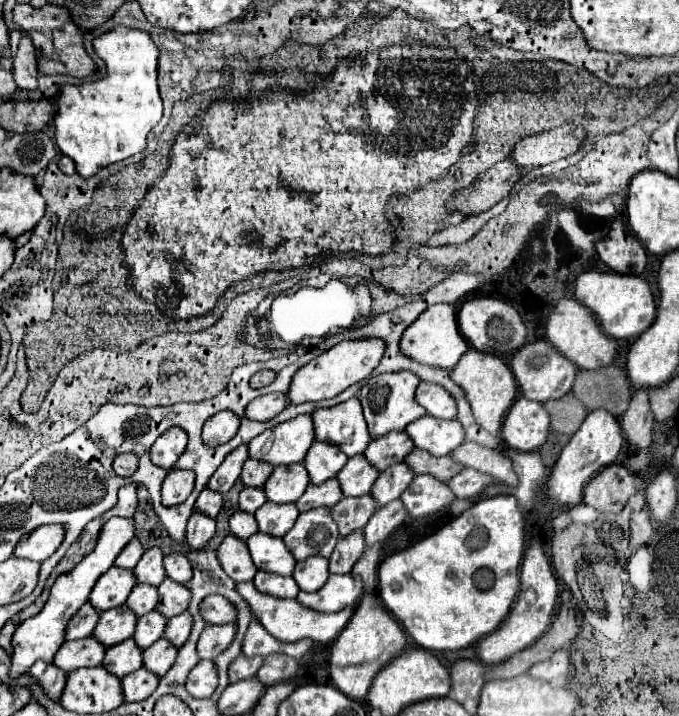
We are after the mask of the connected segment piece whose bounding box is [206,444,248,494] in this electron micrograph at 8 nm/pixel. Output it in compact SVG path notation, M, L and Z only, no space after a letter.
M246 444L238 446L236 450L232 450L232 452L224 458L224 462L218 466L218 470L212 474L212 478L208 480L208 486L206 486L206 488L214 490L214 492L226 494L226 492L234 486L234 482L238 480L240 470L242 470L242 464L246 462L246 458L248 458L248 448L246 448Z

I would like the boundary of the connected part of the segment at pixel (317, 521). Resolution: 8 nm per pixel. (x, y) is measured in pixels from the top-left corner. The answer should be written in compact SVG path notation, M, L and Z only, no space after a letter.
M314 508L300 514L292 530L282 540L296 562L306 560L308 556L330 558L338 542L338 528L330 518L328 508Z

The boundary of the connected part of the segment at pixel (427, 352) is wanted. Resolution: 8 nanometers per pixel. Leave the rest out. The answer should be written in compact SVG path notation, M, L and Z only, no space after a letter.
M452 304L430 306L426 312L422 312L418 316L418 320L412 326L408 326L404 330L404 334L400 338L400 352L406 358L418 360L420 364L426 364L426 366L444 368L444 370L452 370L466 350L468 350L468 344L462 338L462 334L458 332L456 308Z

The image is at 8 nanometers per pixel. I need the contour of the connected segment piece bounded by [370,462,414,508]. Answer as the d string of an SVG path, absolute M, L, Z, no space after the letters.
M402 462L394 464L394 468L388 468L386 472L382 472L376 478L376 482L370 490L370 496L376 500L378 508L382 508L388 502L392 502L394 498L400 498L400 494L412 482L412 478L414 478L414 474L406 464L402 464Z

